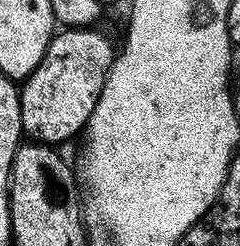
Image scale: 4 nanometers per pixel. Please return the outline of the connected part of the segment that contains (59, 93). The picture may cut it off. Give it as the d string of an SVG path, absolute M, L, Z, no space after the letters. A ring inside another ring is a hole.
M98 27L63 28L52 35L43 61L19 88L23 131L32 141L60 146L86 129L107 81L117 48Z

